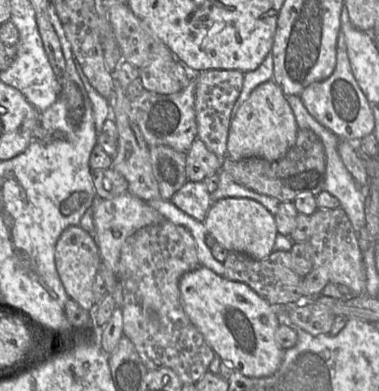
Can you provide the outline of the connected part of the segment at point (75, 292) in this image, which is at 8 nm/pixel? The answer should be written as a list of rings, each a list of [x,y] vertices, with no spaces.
[[[80,225],[69,226],[61,233],[55,246],[57,272],[68,297],[89,312],[95,309],[93,283],[100,263],[101,256],[93,236]]]

